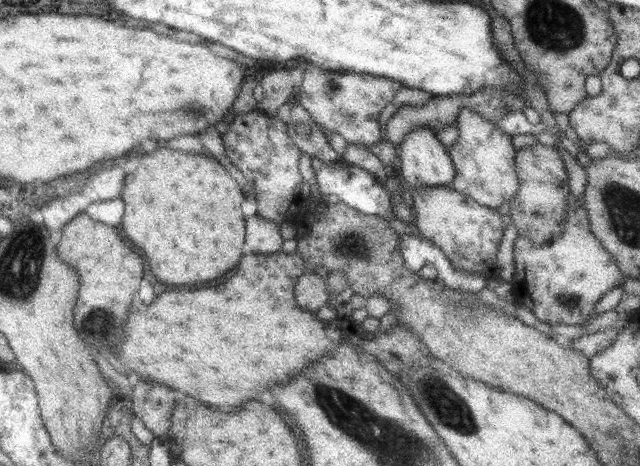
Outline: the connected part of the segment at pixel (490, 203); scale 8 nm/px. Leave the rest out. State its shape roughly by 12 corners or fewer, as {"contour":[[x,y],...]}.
{"contour":[[467,108],[451,187],[482,206],[519,187],[512,136]]}

